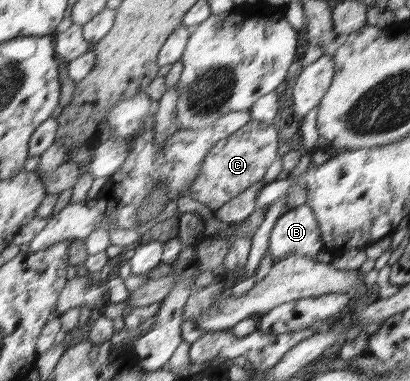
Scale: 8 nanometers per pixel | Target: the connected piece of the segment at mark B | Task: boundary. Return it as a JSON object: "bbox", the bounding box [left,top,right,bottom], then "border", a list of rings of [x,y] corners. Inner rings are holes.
{"bbox":[267,204,324,264],"border":[[[308,204],[287,210],[276,220],[267,254],[272,256],[274,264],[290,255],[304,255],[316,258],[324,248],[319,224]]]}

